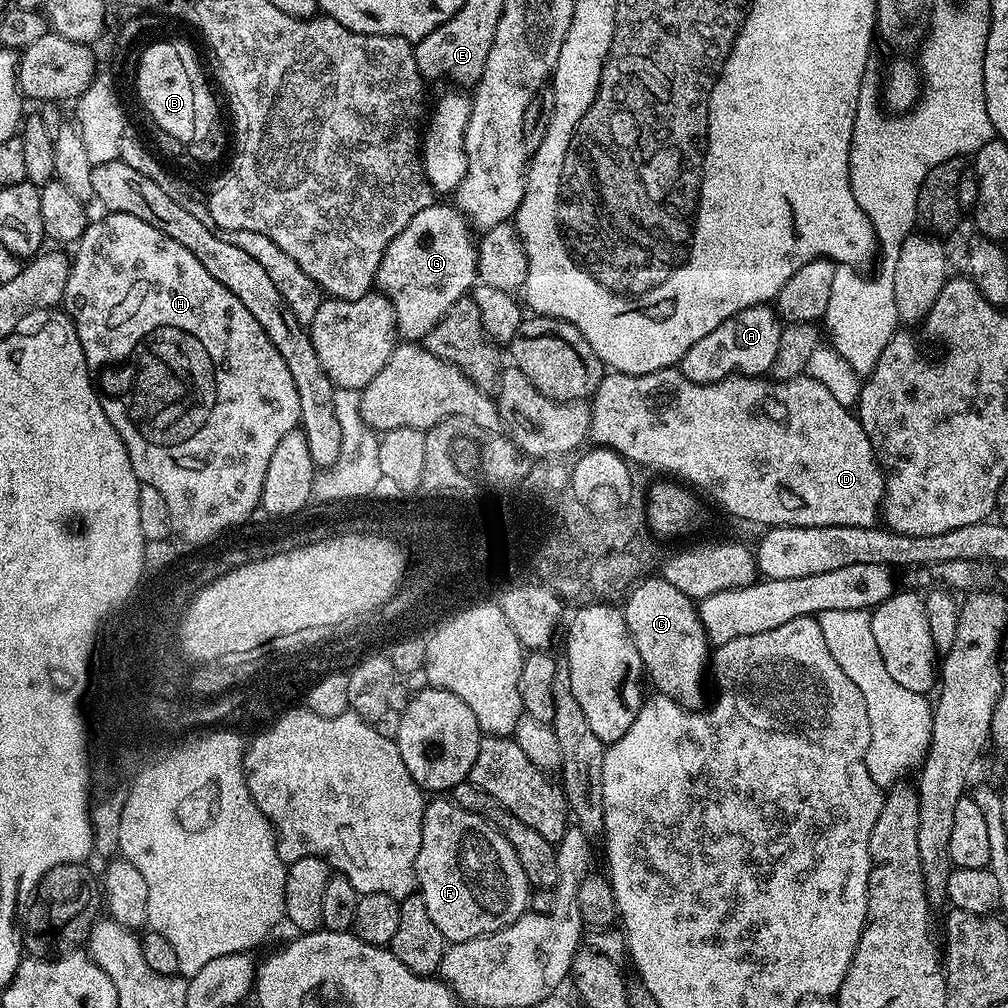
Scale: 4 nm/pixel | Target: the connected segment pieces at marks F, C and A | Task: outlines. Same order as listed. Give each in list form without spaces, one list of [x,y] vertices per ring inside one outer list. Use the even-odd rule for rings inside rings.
[[[432,798],[425,803],[416,882],[418,895],[426,902],[426,914],[442,930],[445,941],[454,944],[502,930],[524,914],[530,904],[528,875],[522,870],[522,862],[518,862],[518,854],[514,854],[514,846],[510,846],[495,824],[458,806],[451,798]]]
[[[652,574],[647,578],[640,580],[639,583],[637,583],[630,592],[628,592],[626,599],[622,604],[622,611],[624,614],[626,626],[634,638],[634,646],[638,646],[638,654],[644,663],[644,670],[647,679],[652,679],[652,684],[654,687],[656,687],[653,689],[655,689],[655,691],[661,696],[669,696],[669,698],[671,698],[675,704],[680,704],[684,708],[695,709],[697,705],[699,705],[696,703],[699,702],[700,695],[702,695],[704,692],[704,676],[706,680],[706,673],[710,668],[710,641],[708,637],[704,635],[704,627],[700,621],[700,613],[694,607],[694,601],[686,594],[682,594],[682,590],[674,590],[674,586],[670,586],[670,582],[666,582],[663,575],[656,574],[656,576],[654,576],[654,574]]]
[[[756,304],[753,308],[742,310],[726,318],[726,322],[718,326],[718,330],[710,330],[706,338],[694,342],[694,346],[686,350],[678,365],[680,373],[695,384],[713,384],[727,376],[763,377],[771,373],[775,355],[778,353],[781,329],[782,321],[777,316],[775,307]]]

